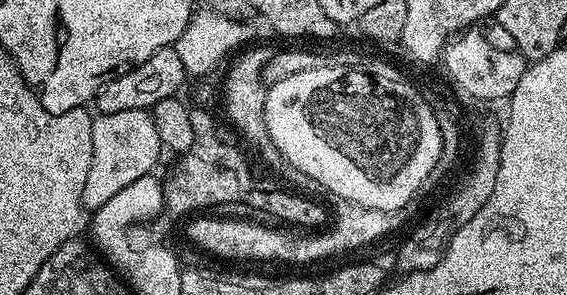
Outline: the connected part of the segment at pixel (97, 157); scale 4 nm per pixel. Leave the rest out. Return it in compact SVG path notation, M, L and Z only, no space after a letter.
M121 110L121 114L96 115L91 122L93 130L93 162L89 166L89 178L85 178L84 209L94 210L105 206L113 194L125 190L125 186L137 182L137 178L150 176L156 170L161 145L157 138L157 126L150 111Z

